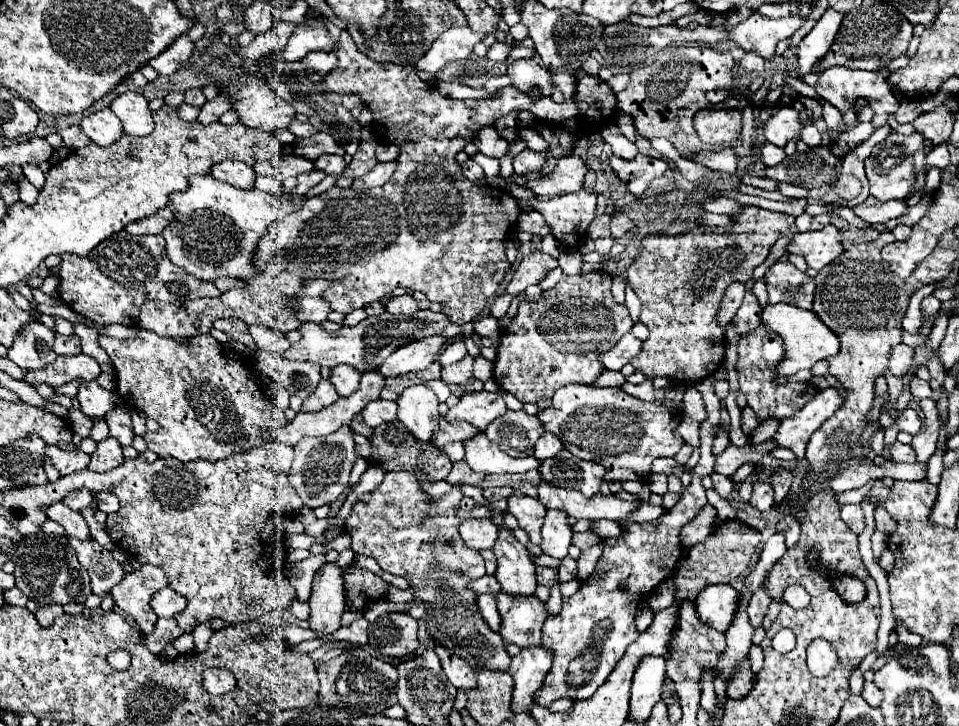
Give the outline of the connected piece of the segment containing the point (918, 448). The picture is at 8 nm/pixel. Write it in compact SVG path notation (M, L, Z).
M923 398L921 400L921 410L925 414L923 426L911 440L911 446L917 454L915 462L927 462L935 454L935 444L937 444L937 436L939 436L937 402L933 398Z

